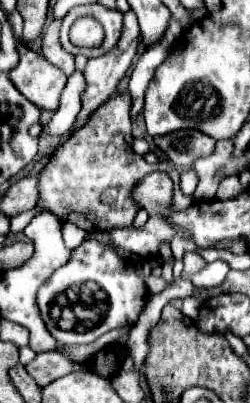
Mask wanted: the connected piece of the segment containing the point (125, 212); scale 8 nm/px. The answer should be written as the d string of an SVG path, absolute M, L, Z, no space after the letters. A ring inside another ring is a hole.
M112 96L102 104L86 122L84 128L72 134L56 152L40 174L40 206L52 210L62 220L74 222L86 232L112 230L130 226L140 210L138 202L132 202L134 186L150 172L166 172L174 182L174 210L184 210L192 204L190 196L184 196L178 186L178 170L172 162L148 164L132 150L132 122L130 122L130 96Z

